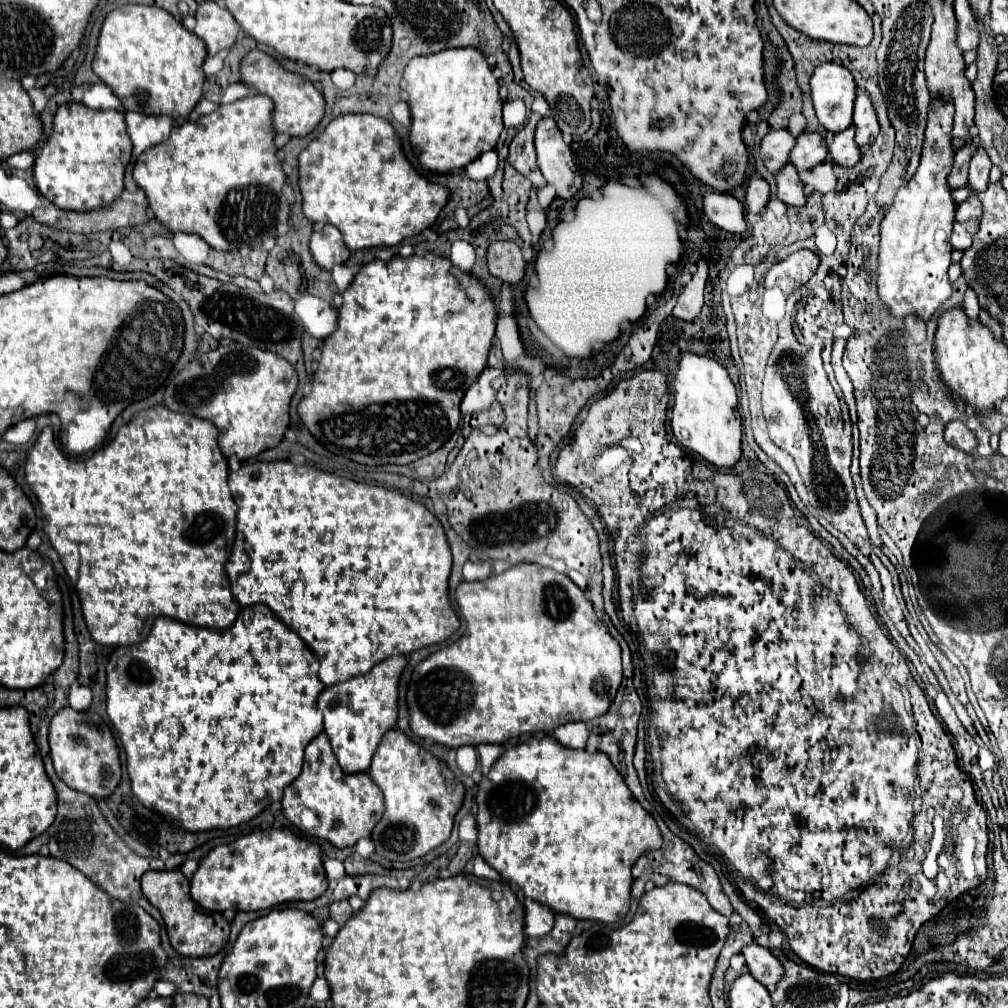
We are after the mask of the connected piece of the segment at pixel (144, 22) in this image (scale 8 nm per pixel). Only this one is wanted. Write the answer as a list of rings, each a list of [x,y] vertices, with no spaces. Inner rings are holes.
[[[123,5],[111,11],[101,27],[93,71],[101,77],[105,85],[115,91],[127,111],[139,111],[145,115],[167,115],[175,119],[187,117],[203,97],[205,57],[205,43],[195,33],[187,31],[181,21],[177,21],[169,11],[149,5]]]

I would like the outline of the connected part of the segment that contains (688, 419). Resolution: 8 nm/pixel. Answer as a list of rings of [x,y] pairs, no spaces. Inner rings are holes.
[[[685,353],[679,363],[679,371],[675,375],[675,405],[673,405],[673,421],[671,421],[675,439],[683,447],[701,455],[707,463],[719,469],[731,469],[741,459],[741,415],[737,407],[739,407],[737,391],[729,379],[727,369],[709,357]]]

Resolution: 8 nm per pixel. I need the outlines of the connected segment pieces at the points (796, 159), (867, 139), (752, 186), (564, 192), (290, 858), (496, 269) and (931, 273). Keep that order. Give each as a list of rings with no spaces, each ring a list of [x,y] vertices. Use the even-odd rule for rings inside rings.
[[[805,131],[797,137],[797,145],[791,151],[791,163],[797,167],[797,171],[809,171],[815,165],[823,163],[829,155],[829,149],[825,145],[825,139],[819,133]]]
[[[861,91],[855,99],[855,115],[853,115],[853,125],[857,127],[857,145],[867,147],[873,143],[873,139],[879,135],[879,121],[877,113],[873,109],[871,97],[867,91]]]
[[[753,175],[749,181],[747,181],[747,211],[751,215],[757,215],[761,209],[765,209],[767,201],[769,201],[769,195],[771,195],[771,189],[769,189],[769,183],[759,177],[759,175]]]
[[[545,117],[539,121],[535,131],[535,149],[539,169],[545,175],[547,183],[557,189],[557,195],[569,199],[575,195],[575,173],[573,157],[569,145],[563,141],[561,131],[555,119]],[[569,163],[571,163],[571,183],[569,183]]]
[[[289,827],[283,829],[263,829],[253,831],[229,845],[219,845],[211,849],[199,863],[197,873],[191,879],[193,899],[207,911],[261,911],[287,901],[311,901],[327,891],[327,877],[323,867],[321,847],[313,839],[297,837]]]
[[[497,241],[487,251],[487,263],[491,275],[499,277],[505,283],[519,283],[525,275],[525,261],[521,249],[509,241]]]
[[[933,97],[929,105],[929,121],[925,129],[925,143],[921,151],[921,163],[911,181],[901,187],[895,201],[881,223],[881,251],[877,269],[879,297],[891,309],[895,317],[907,317],[911,313],[921,319],[929,319],[939,305],[951,295],[951,283],[947,267],[951,263],[949,235],[953,229],[957,203],[951,197],[947,175],[953,167],[953,101],[947,97]]]

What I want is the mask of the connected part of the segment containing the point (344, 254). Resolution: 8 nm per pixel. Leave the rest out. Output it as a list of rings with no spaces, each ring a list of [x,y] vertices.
[[[317,225],[311,237],[311,253],[317,261],[319,267],[331,271],[333,265],[345,263],[351,255],[351,251],[347,249],[343,235],[337,227],[333,225]]]

